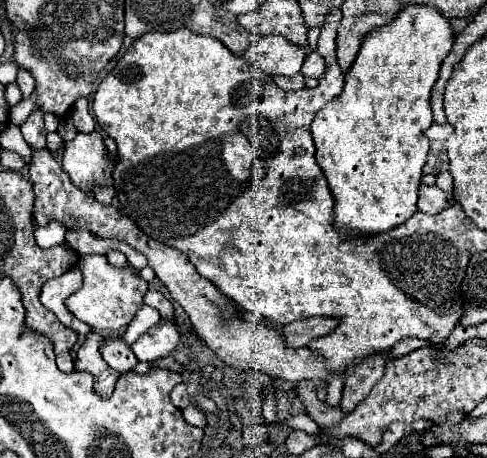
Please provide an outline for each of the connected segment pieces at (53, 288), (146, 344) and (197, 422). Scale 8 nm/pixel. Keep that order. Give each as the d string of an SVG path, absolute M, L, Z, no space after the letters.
M73 266L73 268L71 268L69 272L65 272L63 276L49 280L49 282L43 286L39 300L41 300L41 304L43 304L45 308L49 308L49 310L59 318L59 322L63 322L65 326L77 330L79 334L89 334L89 326L87 326L85 322L77 320L77 318L69 312L69 308L67 308L67 304L65 304L65 300L67 300L71 294L75 294L81 286L83 286L83 274L81 274L81 270L79 270L77 266Z
M161 318L155 326L151 326L143 336L140 336L131 346L131 350L141 362L153 362L157 358L171 354L177 348L179 340L179 326L169 318Z
M189 405L182 410L182 414L185 420L191 425L197 426L202 429L207 426L205 416L202 410L197 406Z

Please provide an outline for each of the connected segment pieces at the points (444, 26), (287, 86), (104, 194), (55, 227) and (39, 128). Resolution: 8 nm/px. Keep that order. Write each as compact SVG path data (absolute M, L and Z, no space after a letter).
M405 4L397 16L393 16L393 20L385 26L377 26L369 32L369 36L363 38L361 48L357 52L357 60L351 64L349 72L345 74L345 86L341 96L335 96L331 102L327 102L315 116L315 120L311 122L311 136L315 142L315 158L317 164L321 166L321 170L325 172L325 178L329 182L331 194L335 198L335 226L347 234L379 234L383 230L395 228L397 224L403 224L409 216L413 216L417 212L417 188L423 176L423 166L425 166L425 156L429 152L429 140L425 138L425 130L433 124L433 116L431 116L431 106L429 106L429 94L431 88L439 76L439 68L443 58L449 54L451 46L453 46L453 28L451 28L451 20L439 10L439 8L431 8L427 4Z
M297 74L297 76L275 76L273 78L277 84L279 84L279 88L283 88L283 90L301 90L301 88L305 88L305 76L303 74Z
M95 186L95 188L91 188L91 191L99 202L107 205L111 203L115 196L115 189L112 186Z
M47 224L45 228L35 226L35 240L37 240L37 246L43 250L63 244L63 238L65 238L63 224Z
M41 108L33 110L19 128L21 128L21 134L23 134L25 142L31 148L45 148L47 132L45 132L45 126L43 126L43 112L41 112Z

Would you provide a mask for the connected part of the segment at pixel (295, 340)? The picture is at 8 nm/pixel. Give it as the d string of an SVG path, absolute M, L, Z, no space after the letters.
M305 318L291 322L283 328L283 340L289 348L297 350L301 346L307 346L311 338L317 338L325 332L331 332L337 326L337 320L333 318Z

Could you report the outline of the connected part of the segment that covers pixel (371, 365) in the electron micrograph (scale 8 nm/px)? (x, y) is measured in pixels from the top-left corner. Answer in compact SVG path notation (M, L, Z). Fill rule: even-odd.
M375 352L369 356L357 370L353 370L353 376L349 376L349 382L345 382L341 408L343 412L351 412L361 400L365 400L369 388L377 384L377 380L385 374L387 364L387 352Z

